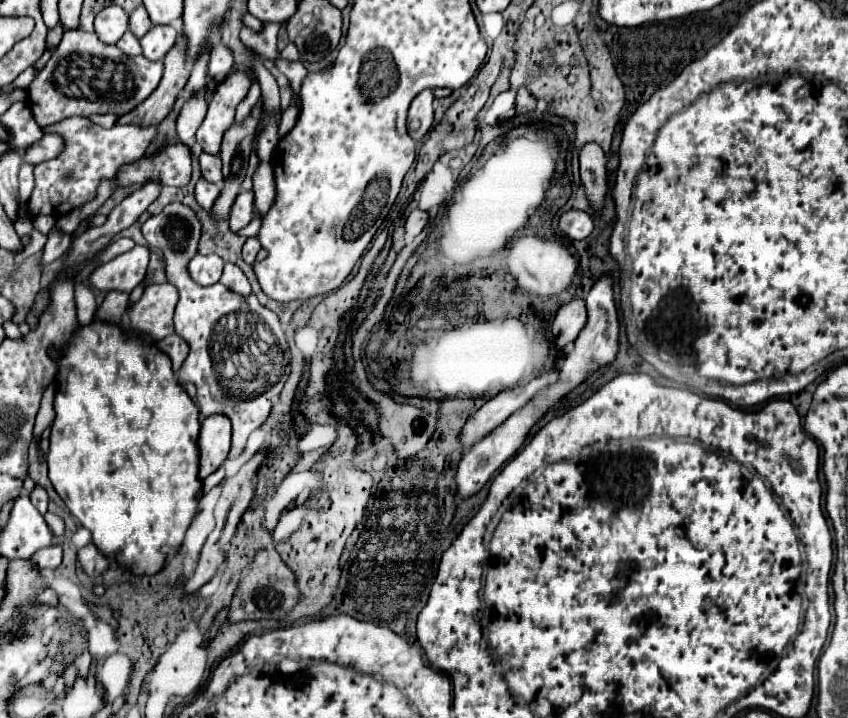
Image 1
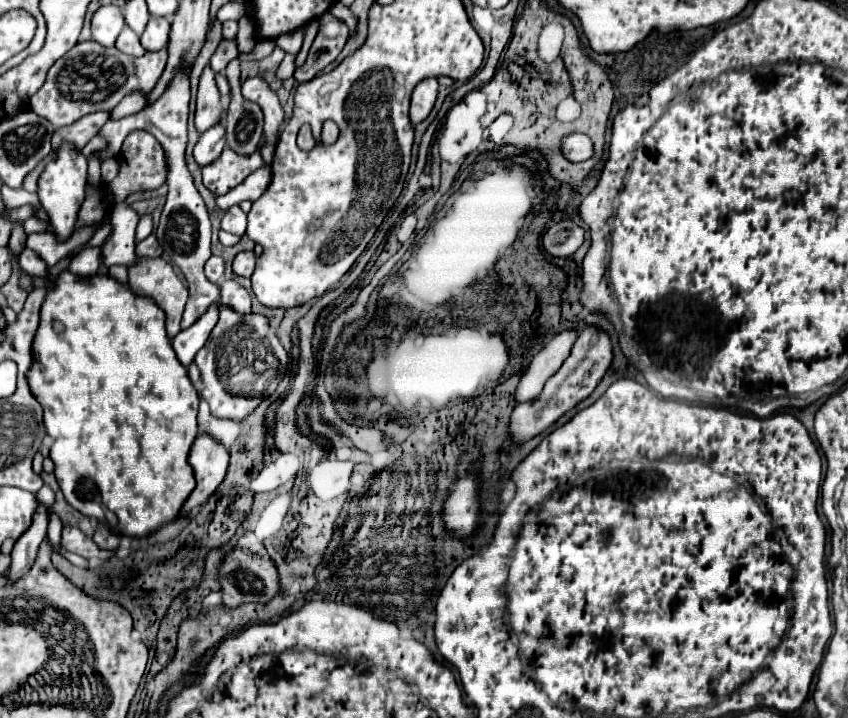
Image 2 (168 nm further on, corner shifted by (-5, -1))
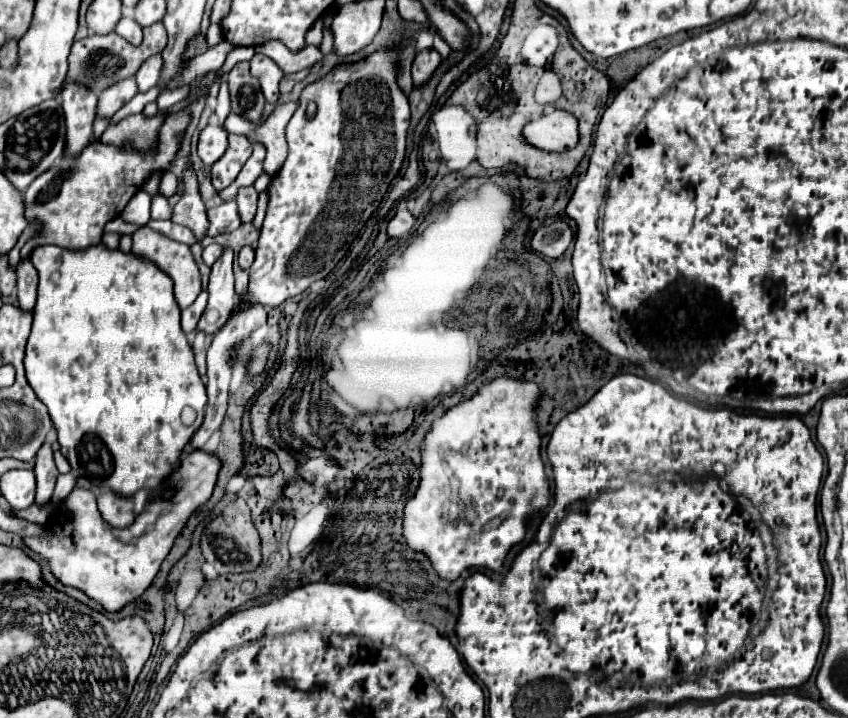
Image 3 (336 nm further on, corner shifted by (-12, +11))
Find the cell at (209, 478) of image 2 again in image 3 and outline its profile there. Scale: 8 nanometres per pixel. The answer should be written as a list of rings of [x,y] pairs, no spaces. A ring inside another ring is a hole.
[[[202,450],[188,452],[188,456],[182,456],[180,466],[162,484],[162,490],[172,490],[174,494],[170,498],[150,498],[146,508],[126,528],[112,528],[100,516],[92,490],[74,488],[62,502],[62,516],[58,508],[46,526],[46,530],[52,532],[52,538],[40,534],[22,538],[22,542],[28,550],[48,562],[48,568],[58,582],[82,590],[106,612],[120,612],[126,604],[142,596],[142,592],[152,584],[162,560],[168,556],[190,514],[212,496],[218,470],[220,462],[216,456]]]

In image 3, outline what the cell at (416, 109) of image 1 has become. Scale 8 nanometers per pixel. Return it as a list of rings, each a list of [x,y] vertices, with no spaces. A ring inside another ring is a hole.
[[[436,48],[420,50],[414,56],[414,60],[412,60],[412,78],[414,78],[414,84],[422,86],[432,76],[432,72],[438,68],[440,60],[442,60],[442,56],[438,54]]]

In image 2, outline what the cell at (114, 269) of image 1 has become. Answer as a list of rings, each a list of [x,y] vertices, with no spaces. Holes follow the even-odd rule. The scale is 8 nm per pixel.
[[[125,202],[115,204],[111,210],[111,226],[113,234],[103,244],[103,262],[121,264],[121,266],[133,266],[137,258],[135,254],[135,228],[137,228],[139,216],[135,210],[131,210]]]

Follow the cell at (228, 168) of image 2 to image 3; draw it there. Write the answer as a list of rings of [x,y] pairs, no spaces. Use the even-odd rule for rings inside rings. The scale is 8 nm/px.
[[[228,134],[228,150],[212,166],[212,186],[216,190],[230,186],[236,180],[244,162],[250,158],[250,154],[252,154],[252,144],[250,144],[248,138]]]

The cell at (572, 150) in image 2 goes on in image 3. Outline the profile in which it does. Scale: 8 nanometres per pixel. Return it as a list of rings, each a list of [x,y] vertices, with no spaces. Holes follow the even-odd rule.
[[[548,110],[522,128],[526,144],[544,152],[564,152],[578,142],[578,120],[564,110]]]

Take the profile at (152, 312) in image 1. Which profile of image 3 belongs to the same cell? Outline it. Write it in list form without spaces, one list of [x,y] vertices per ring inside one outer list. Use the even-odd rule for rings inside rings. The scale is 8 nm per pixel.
[[[142,226],[140,230],[136,230],[132,238],[134,238],[132,252],[142,254],[144,258],[152,260],[160,270],[164,270],[174,280],[174,294],[176,294],[178,306],[188,308],[198,298],[198,294],[202,292],[202,276],[200,276],[200,270],[198,270],[198,266],[194,262],[190,246],[186,246],[182,242],[176,242],[176,240],[170,240],[168,236],[156,232],[156,230],[148,228],[148,226]]]

